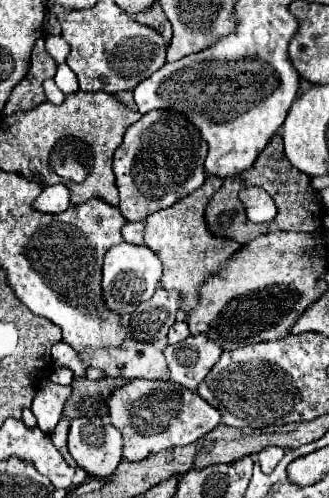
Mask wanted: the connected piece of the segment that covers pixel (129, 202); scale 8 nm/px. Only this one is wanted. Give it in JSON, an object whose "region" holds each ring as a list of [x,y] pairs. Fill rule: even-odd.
{"region":[[[149,111],[133,123],[123,143],[115,151],[113,173],[119,189],[119,211],[127,221],[143,221],[159,209],[167,209],[179,199],[191,195],[205,181],[203,161],[207,157],[207,143],[199,129],[181,113]]]}

